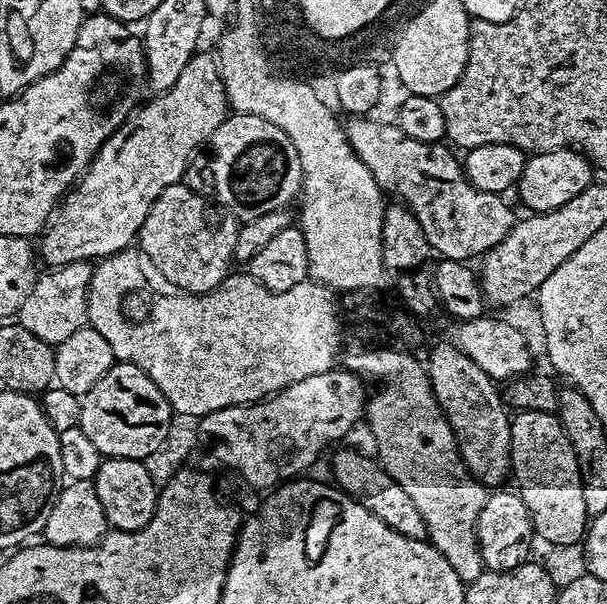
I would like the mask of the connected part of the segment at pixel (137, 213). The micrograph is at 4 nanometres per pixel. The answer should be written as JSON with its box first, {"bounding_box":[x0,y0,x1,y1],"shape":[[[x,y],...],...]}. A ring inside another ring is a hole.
{"bounding_box":[39,54,227,268],"shape":[[[194,54],[192,58],[187,62],[187,66],[183,70],[183,74],[179,74],[179,82],[175,82],[175,86],[171,86],[167,91],[160,94],[154,95],[153,101],[150,104],[145,104],[137,112],[137,117],[132,120],[131,123],[126,122],[109,137],[109,140],[102,148],[97,152],[96,156],[93,157],[89,167],[81,173],[79,179],[74,183],[73,187],[65,193],[63,199],[58,203],[57,207],[53,210],[53,215],[49,217],[43,231],[40,233],[39,241],[41,240],[41,248],[39,244],[39,256],[46,260],[46,265],[49,268],[62,268],[65,264],[71,262],[79,262],[84,260],[86,262],[100,262],[105,259],[106,256],[114,256],[117,252],[124,252],[130,247],[129,244],[138,239],[141,235],[141,227],[143,222],[147,218],[147,214],[151,210],[153,203],[159,198],[159,194],[163,194],[163,190],[167,190],[167,186],[172,184],[182,183],[185,171],[189,168],[189,159],[196,154],[197,148],[201,148],[210,143],[215,134],[215,130],[220,126],[227,115],[227,101],[225,95],[224,82],[221,81],[221,77],[216,72],[216,66],[214,61],[207,55],[201,56],[202,54]]]}

